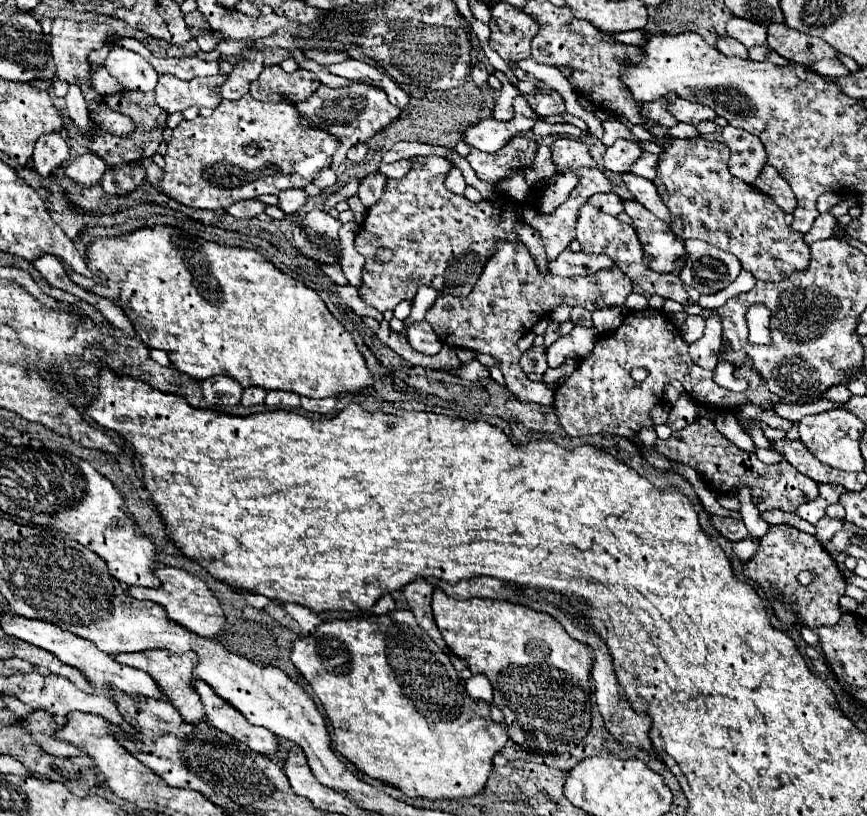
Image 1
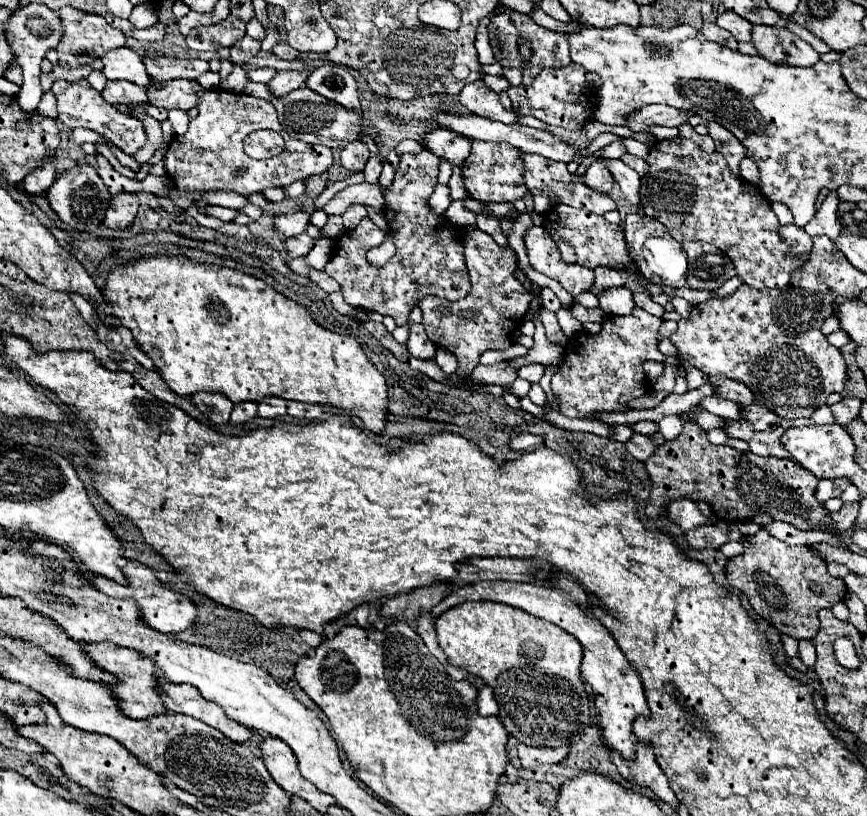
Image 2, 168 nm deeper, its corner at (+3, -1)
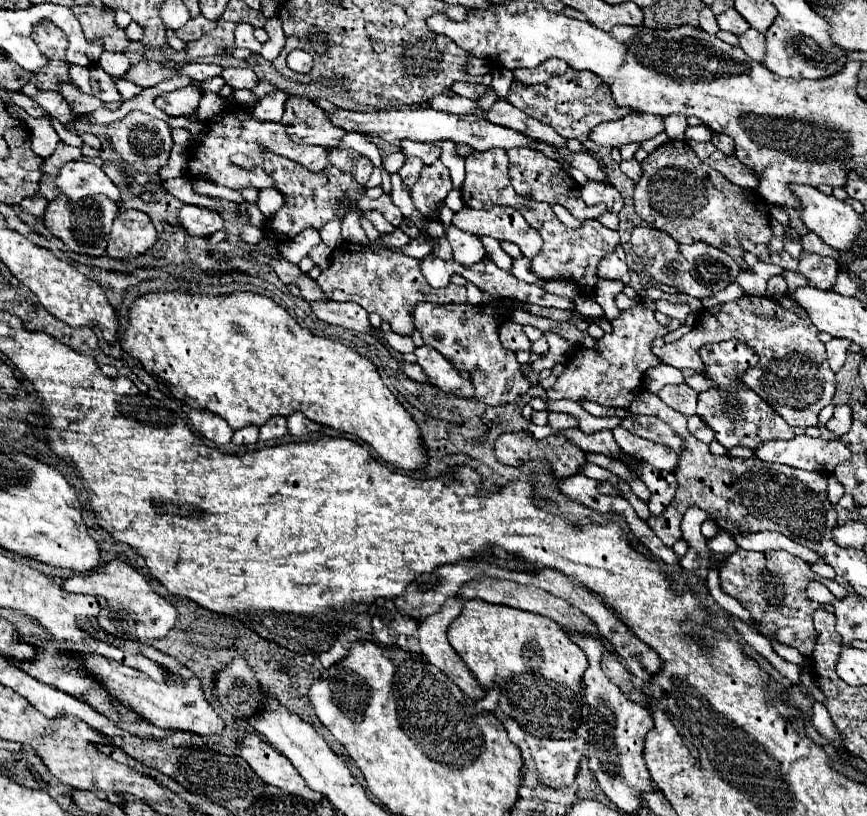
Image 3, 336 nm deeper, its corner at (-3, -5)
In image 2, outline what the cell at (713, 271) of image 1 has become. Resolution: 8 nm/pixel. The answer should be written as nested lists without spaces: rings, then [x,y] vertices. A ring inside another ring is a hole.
[[[702,241],[682,243],[688,253],[688,287],[700,291],[714,291],[724,281],[736,275],[732,261],[716,245]]]

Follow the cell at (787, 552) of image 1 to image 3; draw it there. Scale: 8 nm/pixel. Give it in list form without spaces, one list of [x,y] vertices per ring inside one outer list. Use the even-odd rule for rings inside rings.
[[[738,549],[732,555],[726,557],[726,561],[720,565],[718,571],[720,587],[726,595],[740,601],[744,609],[750,611],[752,623],[756,625],[758,633],[774,639],[778,643],[790,645],[798,649],[804,657],[810,657],[816,645],[816,629],[812,623],[812,613],[820,607],[826,607],[826,611],[832,611],[832,605],[820,605],[812,599],[808,599],[806,589],[810,581],[820,581],[830,589],[830,593],[836,599],[846,597],[846,589],[840,587],[834,579],[822,579],[820,575],[812,573],[808,563],[800,557],[794,557],[786,551],[744,551]]]

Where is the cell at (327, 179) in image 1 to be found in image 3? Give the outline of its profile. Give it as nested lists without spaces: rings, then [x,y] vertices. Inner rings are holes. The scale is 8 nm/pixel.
[[[274,187],[262,189],[262,191],[258,193],[256,205],[258,205],[258,209],[260,209],[266,217],[272,217],[280,207],[284,207],[284,195],[282,195],[278,189],[274,189]]]

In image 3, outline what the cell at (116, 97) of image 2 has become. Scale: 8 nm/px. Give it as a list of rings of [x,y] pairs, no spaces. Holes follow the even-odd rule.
[[[196,85],[176,89],[172,93],[164,93],[156,97],[156,107],[168,113],[170,117],[186,117],[198,109],[202,91]]]

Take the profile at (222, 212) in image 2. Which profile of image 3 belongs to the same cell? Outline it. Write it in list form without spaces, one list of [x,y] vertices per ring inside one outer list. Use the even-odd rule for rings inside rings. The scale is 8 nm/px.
[[[182,205],[178,211],[178,223],[192,237],[210,237],[224,227],[218,213],[196,205]]]

